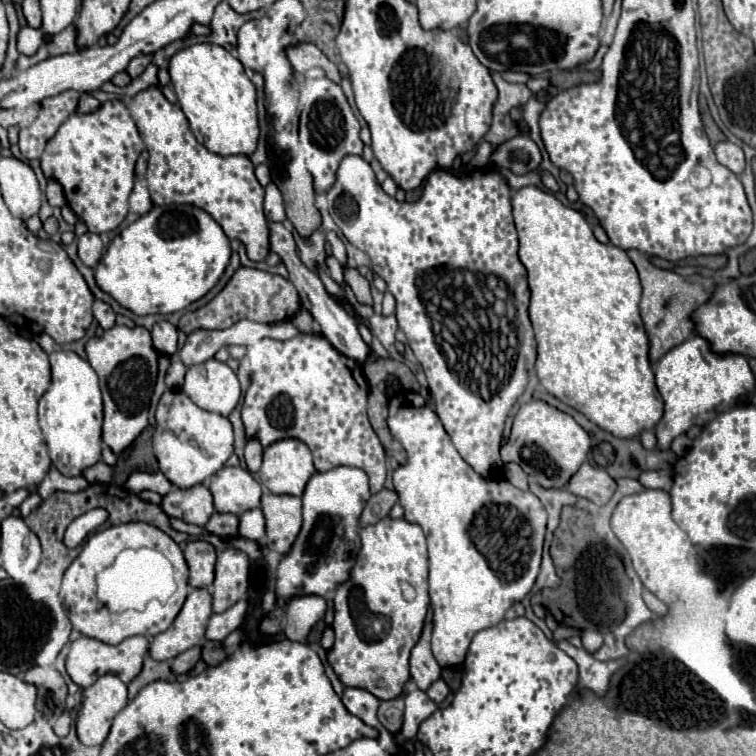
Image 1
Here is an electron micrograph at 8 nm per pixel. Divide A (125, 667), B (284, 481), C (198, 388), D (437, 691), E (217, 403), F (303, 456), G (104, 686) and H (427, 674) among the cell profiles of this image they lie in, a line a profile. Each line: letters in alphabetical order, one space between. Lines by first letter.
A
B F
C E
D
G
H

